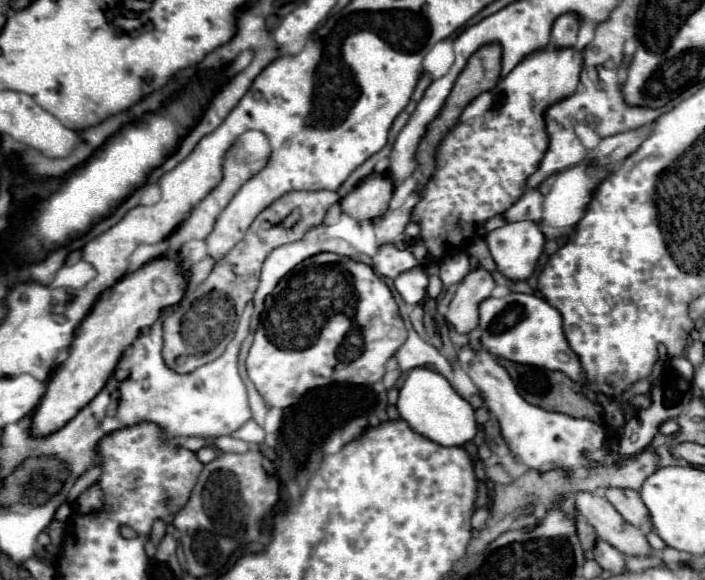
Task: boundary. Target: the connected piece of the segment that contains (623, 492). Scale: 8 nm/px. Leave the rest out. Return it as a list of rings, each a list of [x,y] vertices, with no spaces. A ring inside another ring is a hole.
[[[607,489],[605,493],[607,501],[623,515],[623,519],[635,527],[651,527],[651,515],[645,503],[641,501],[637,491],[631,489]]]

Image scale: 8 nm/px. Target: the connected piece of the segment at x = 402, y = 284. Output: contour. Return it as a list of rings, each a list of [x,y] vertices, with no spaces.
[[[411,269],[411,273],[401,273],[395,279],[395,289],[399,291],[399,295],[403,297],[405,303],[423,303],[425,295],[427,295],[427,273],[425,269]]]

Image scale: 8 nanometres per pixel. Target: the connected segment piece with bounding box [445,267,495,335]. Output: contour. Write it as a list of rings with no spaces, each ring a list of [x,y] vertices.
[[[475,269],[471,271],[461,283],[459,289],[449,303],[449,311],[445,319],[455,327],[457,333],[465,335],[473,331],[479,323],[479,303],[483,299],[491,297],[491,291],[495,289],[495,281],[489,271]]]

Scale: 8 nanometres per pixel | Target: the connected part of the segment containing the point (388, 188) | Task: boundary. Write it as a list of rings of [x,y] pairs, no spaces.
[[[385,175],[367,177],[349,195],[345,195],[345,199],[341,199],[341,209],[357,221],[375,219],[387,211],[391,197],[393,185]]]

